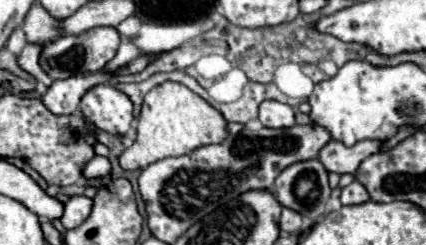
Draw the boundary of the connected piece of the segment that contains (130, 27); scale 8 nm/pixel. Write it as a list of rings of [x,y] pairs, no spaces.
[[[129,16],[127,20],[123,20],[115,30],[121,34],[121,36],[127,36],[127,38],[133,38],[141,28],[141,22],[135,20],[135,16]]]

